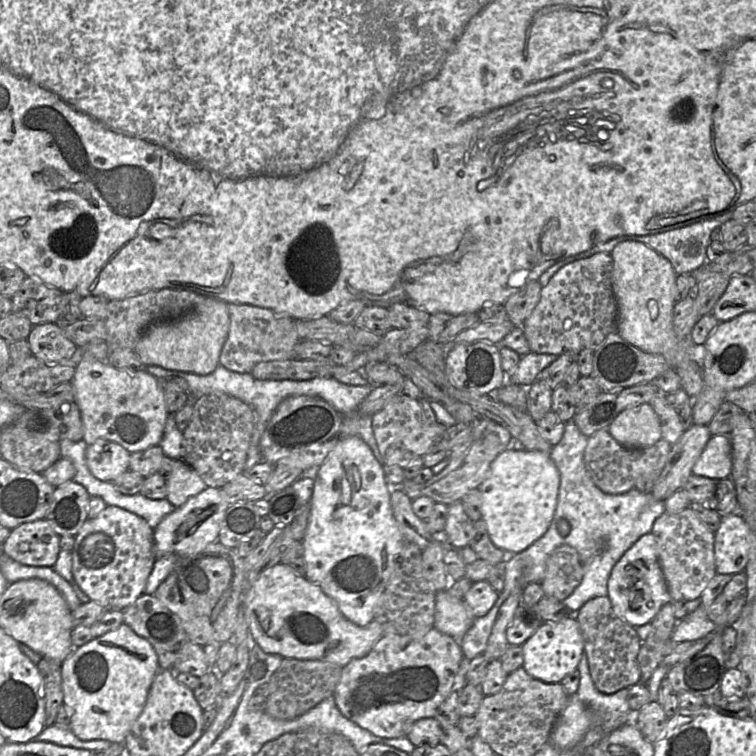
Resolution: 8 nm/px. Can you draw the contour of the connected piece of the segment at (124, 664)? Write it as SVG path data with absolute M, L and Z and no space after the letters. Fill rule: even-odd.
M124 623L74 648L61 665L63 703L70 730L83 741L124 743L144 709L158 671L158 656L152 645Z

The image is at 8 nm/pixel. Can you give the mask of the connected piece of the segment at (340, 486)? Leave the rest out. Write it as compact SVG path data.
M358 436L345 437L341 438L327 455L326 459L317 470L317 475L314 481L313 494L310 500L310 516L306 533L303 538L304 558L306 563L305 577L311 583L318 585L322 591L336 603L338 609L345 618L357 626L364 627L368 625L377 614L377 607L378 604L380 604L380 598L395 569L395 561L401 552L403 541L405 540L392 512L390 503L390 487L385 481L383 465L381 465L381 463L375 458L371 448L361 438Z

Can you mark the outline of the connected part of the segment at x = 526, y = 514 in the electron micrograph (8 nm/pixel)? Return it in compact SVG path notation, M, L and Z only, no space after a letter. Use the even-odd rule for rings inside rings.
M505 450L491 463L478 487L482 494L481 519L486 523L490 540L506 555L523 552L548 530L558 502L560 473L550 455L541 451Z

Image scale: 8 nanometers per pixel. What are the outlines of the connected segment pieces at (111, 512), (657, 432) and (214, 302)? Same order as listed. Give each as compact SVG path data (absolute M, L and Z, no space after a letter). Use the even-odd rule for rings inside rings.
M107 506L96 518L88 519L74 537L72 573L81 590L106 610L123 610L144 594L155 562L154 529L145 519L117 506Z
M650 403L623 410L607 430L627 449L647 448L663 439L659 416Z
M211 297L201 299L195 308L176 319L150 325L137 342L134 352L147 366L182 371L197 375L211 374L219 365L219 357L227 339L230 318L227 303Z

